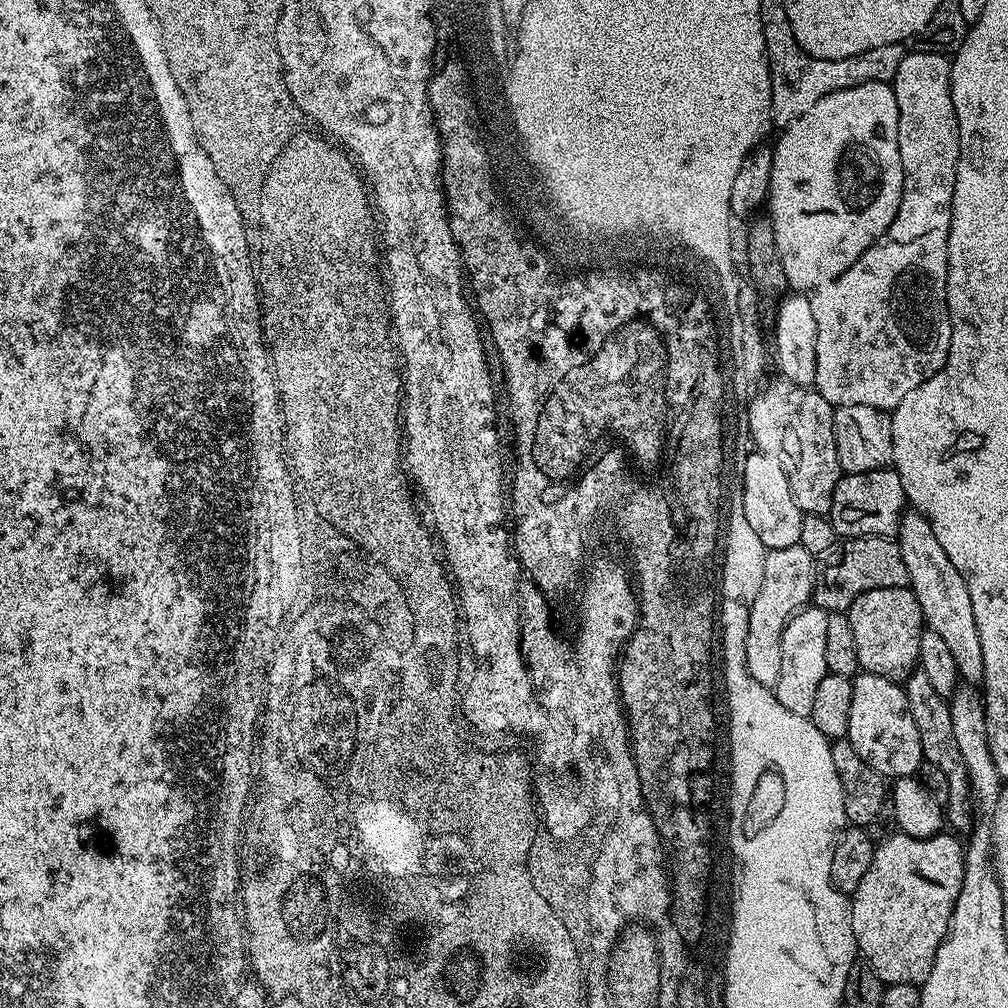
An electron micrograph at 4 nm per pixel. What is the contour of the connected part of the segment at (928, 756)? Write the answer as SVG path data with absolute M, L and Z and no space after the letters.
M919 670L903 681L902 687L906 694L906 702L910 706L910 714L914 718L914 726L918 726L918 742L922 742L924 760L938 766L938 770L946 774L946 782L950 782L950 794L946 805L947 827L956 834L971 833L974 827L972 787L968 781L968 771L966 762L962 758L962 750L958 750L958 741L954 738L951 703L945 696L938 694L938 690L934 690L930 678L926 678L926 674Z

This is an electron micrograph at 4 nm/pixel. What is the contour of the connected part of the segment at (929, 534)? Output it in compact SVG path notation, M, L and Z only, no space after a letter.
M905 511L904 517L900 519L898 539L902 560L906 562L908 583L918 598L918 606L922 606L927 629L946 641L946 647L950 649L950 654L954 654L954 662L963 681L983 681L982 642L974 622L974 606L970 606L970 590L966 590L962 574L958 574L954 562L946 558L946 550L942 550L934 530L930 530L930 522L926 522L921 512Z

